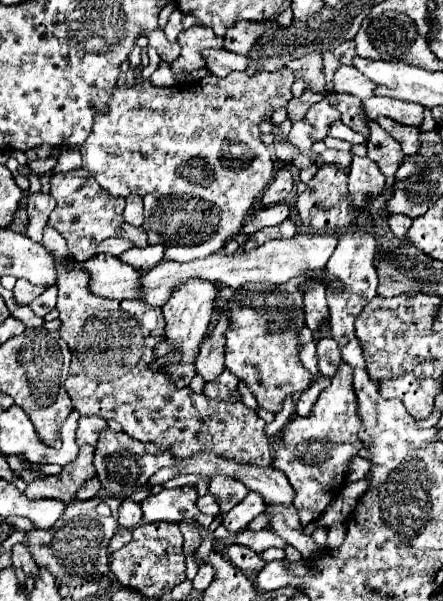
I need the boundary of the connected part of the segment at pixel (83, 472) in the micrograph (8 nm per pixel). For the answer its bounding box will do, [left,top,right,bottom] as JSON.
[25,446,95,504]

